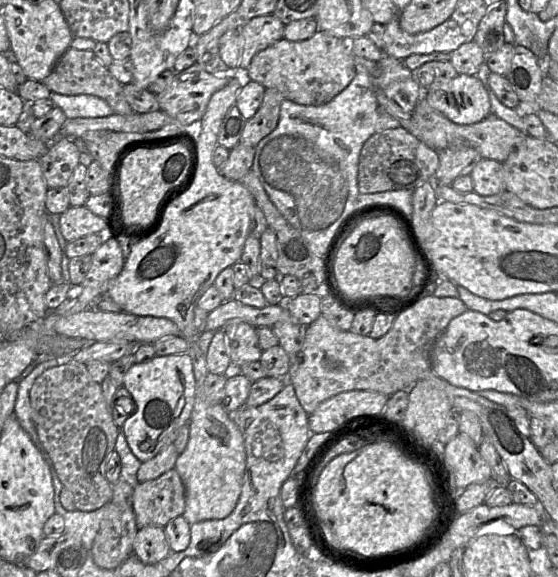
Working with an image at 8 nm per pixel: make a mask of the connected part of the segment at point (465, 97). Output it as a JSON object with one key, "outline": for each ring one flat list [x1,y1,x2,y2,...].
{"outline":[[457,74,446,83,434,83,423,91,428,104,456,124,475,124,492,113,488,93,475,75]]}

